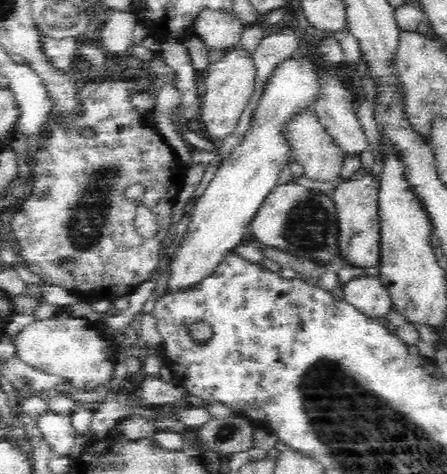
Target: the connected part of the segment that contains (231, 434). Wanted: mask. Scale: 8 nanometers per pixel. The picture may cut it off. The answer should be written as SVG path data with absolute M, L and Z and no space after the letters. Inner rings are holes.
M240 414L213 419L198 430L203 446L224 456L245 452L255 447L254 431L260 424Z

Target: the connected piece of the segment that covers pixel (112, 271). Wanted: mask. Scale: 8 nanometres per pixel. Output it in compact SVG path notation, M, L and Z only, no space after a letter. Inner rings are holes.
M104 72L95 81L80 87L77 98L81 100L83 111L74 126L63 128L53 118L48 138L33 157L29 197L14 208L16 216L8 228L19 259L31 273L90 303L96 299L114 300L128 296L158 270L160 248L168 236L176 194L180 192L187 172L157 130L141 126L142 115L130 103L130 96L136 92L131 79L122 74L105 79L108 73ZM134 184L144 185L143 196L136 201L127 200L122 194ZM141 205L156 214L159 229L154 238L144 238L136 231L134 218ZM66 261L74 261L77 266L74 272L66 270Z

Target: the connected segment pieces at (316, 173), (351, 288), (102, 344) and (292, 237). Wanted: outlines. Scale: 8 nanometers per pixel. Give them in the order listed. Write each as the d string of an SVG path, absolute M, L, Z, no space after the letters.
M315 107L306 109L303 113L292 117L288 139L291 142L291 153L295 162L303 166L305 177L320 182L337 183L344 166L344 153L336 146L333 139L327 134L325 127L318 121Z
M362 276L342 286L345 300L366 316L379 320L394 310L391 294L378 277Z
M57 312L53 317L29 324L13 343L26 364L46 374L66 378L77 388L94 388L107 384L115 372L116 343L104 335L95 323Z
M280 183L274 188L250 226L255 242L267 247L314 261L315 264L325 268L330 268L338 259L342 260L339 252L339 226L335 200L323 193L309 190L299 183Z

